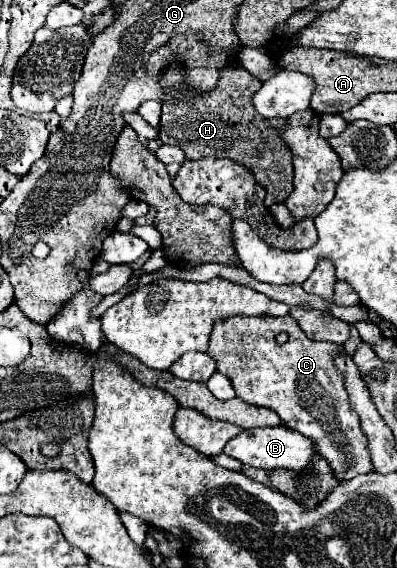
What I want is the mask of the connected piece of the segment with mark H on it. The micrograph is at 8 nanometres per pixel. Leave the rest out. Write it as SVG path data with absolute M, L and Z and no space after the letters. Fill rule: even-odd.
M230 61L224 69L222 69L222 77L216 85L214 91L206 93L206 95L196 95L194 101L190 103L164 103L162 105L162 119L160 119L160 141L166 145L176 145L180 147L188 159L204 159L204 157L214 157L214 159L232 159L240 165L244 165L246 169L252 171L256 183L260 183L266 191L266 199L264 205L270 207L274 203L284 203L286 197L292 193L294 189L294 167L292 167L292 149L290 145L280 137L280 131L286 129L286 123L282 119L264 119L260 115L254 113L252 107L252 95L262 87L262 81L252 77L238 61Z

